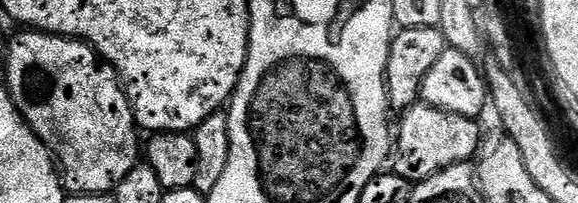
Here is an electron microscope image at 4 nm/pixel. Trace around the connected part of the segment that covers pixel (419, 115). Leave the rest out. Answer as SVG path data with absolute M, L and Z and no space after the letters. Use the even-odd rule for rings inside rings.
M421 100L401 111L399 118L402 119L396 122L396 137L392 142L392 170L408 184L422 182L448 166L469 163L484 141L484 130L475 119L427 106Z

